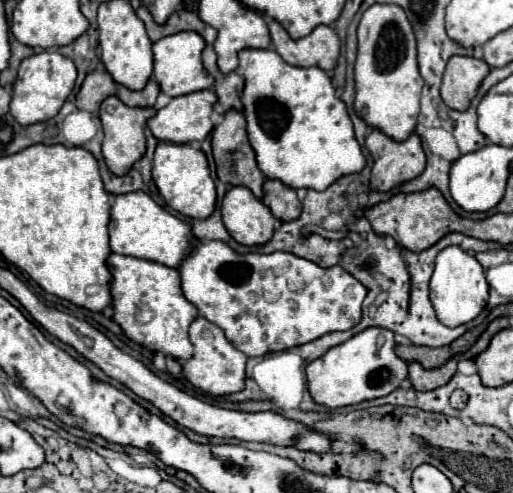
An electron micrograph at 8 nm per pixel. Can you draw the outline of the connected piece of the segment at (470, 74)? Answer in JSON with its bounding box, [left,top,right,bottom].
[443,56,489,110]

